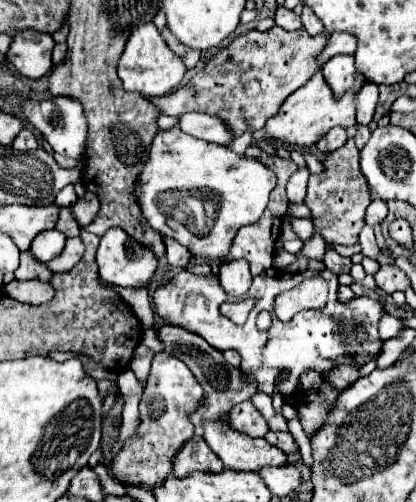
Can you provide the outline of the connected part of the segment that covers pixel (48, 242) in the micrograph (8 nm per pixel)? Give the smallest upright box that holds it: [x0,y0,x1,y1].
[28,229,66,263]

